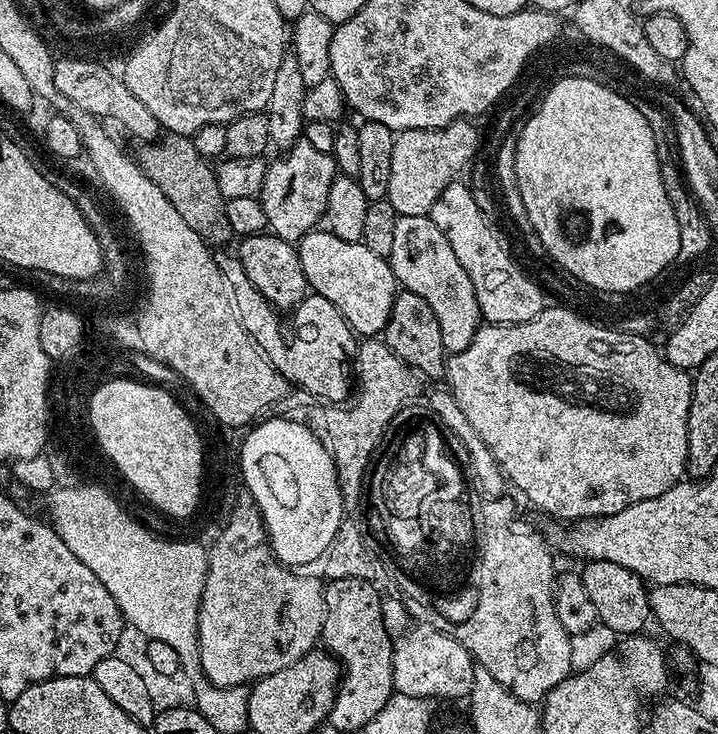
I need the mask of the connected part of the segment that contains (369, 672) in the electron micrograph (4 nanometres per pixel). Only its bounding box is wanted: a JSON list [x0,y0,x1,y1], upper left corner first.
[322,577,394,699]

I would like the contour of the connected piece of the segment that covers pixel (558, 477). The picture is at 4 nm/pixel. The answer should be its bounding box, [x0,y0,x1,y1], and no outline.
[446,306,693,522]

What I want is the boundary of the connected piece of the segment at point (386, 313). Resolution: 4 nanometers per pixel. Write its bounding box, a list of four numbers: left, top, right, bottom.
[298,230,398,337]

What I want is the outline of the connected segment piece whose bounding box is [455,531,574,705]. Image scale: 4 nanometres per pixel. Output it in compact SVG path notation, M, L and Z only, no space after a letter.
M532 531L526 538L526 544L522 542L522 552L518 550L516 554L510 554L510 574L504 576L502 568L502 574L498 576L490 576L490 572L484 576L480 607L475 616L472 616L472 620L459 627L459 633L455 636L479 667L490 670L490 674L494 674L494 678L498 678L498 682L502 682L506 690L510 690L519 700L525 700L531 705L543 701L548 692L561 684L574 668L574 640L568 635L562 622L558 622L556 613L554 589L558 579L558 568L552 565L552 556L554 557L553 549L546 546L545 541Z

